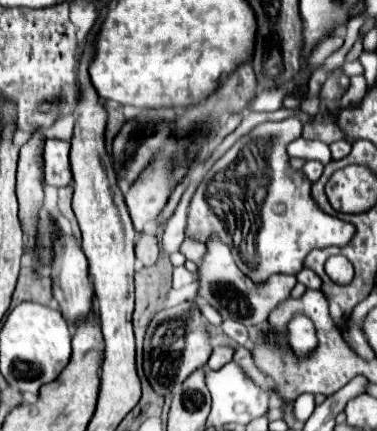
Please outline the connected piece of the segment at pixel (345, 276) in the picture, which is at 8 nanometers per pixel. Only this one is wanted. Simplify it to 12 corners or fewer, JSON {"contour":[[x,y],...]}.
{"contour":[[341,255],[325,263],[325,273],[339,285],[349,285],[353,265]]}

